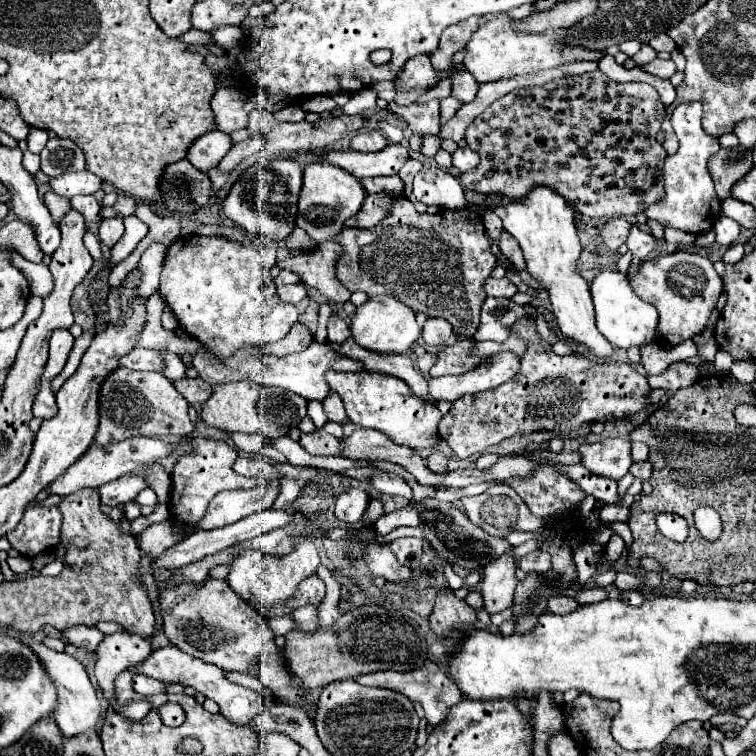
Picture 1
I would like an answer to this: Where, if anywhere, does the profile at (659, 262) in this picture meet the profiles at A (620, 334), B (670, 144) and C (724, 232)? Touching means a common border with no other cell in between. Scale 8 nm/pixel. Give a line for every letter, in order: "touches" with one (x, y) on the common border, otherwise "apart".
A: touches (649, 303)
B: apart
C: apart

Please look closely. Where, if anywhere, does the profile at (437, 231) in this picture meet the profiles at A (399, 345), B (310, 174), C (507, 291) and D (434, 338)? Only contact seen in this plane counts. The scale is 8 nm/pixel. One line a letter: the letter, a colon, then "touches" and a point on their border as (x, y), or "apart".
A: touches (395, 299)
B: touches (336, 233)
C: touches (483, 286)
D: touches (444, 319)

